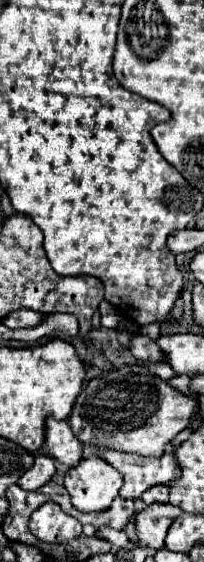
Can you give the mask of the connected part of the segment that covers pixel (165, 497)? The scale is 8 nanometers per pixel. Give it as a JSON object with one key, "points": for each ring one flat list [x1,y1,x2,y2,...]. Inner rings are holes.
{"points":[[155,487,155,489,149,489,147,493,143,493,143,501,147,503,147,505,151,505,151,503,169,503,169,487]]}

